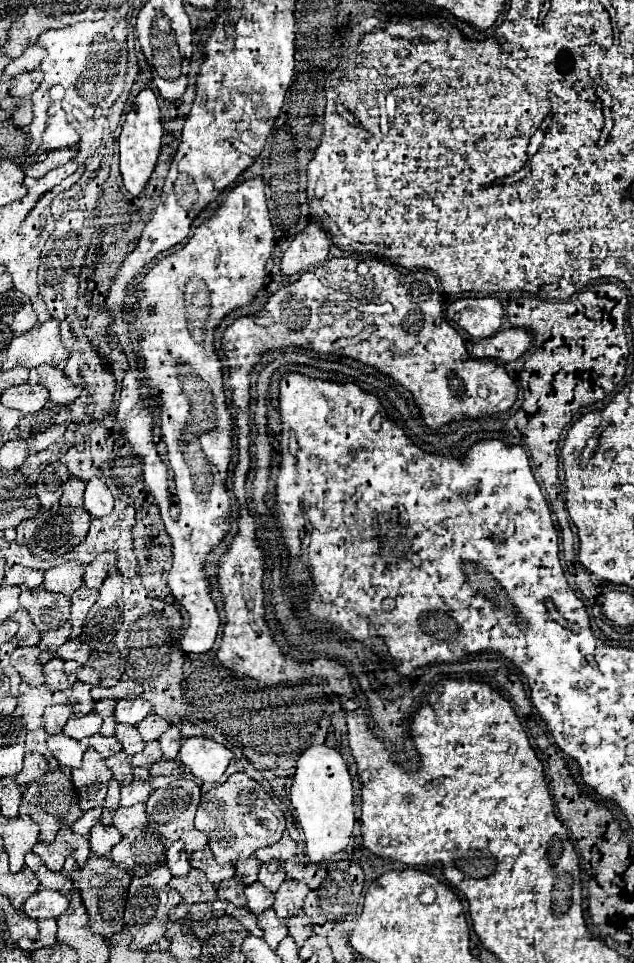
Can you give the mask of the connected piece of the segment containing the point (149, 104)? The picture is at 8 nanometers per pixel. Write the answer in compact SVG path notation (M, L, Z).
M144 88L136 98L136 110L132 110L126 116L126 122L122 126L120 134L120 174L124 178L124 186L132 196L138 196L156 166L156 160L160 156L162 148L162 120L160 120L160 108L156 94L150 88Z

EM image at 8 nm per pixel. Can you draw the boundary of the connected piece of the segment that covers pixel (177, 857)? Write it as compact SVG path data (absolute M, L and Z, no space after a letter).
M176 840L176 842L172 842L172 846L168 848L168 868L172 870L172 874L174 876L186 876L190 870L192 870L192 866L190 866L190 854L184 850L184 842L180 842L180 840Z

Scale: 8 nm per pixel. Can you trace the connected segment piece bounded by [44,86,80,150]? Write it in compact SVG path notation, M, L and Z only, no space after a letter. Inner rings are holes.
M58 86L50 90L50 98L54 104L48 110L48 126L44 132L44 146L54 150L54 148L64 148L64 146L76 146L80 142L80 134L68 124L64 110L58 104L58 96L62 96L62 90L58 92Z

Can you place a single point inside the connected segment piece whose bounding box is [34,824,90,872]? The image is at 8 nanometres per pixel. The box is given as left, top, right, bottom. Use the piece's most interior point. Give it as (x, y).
(65, 843)

